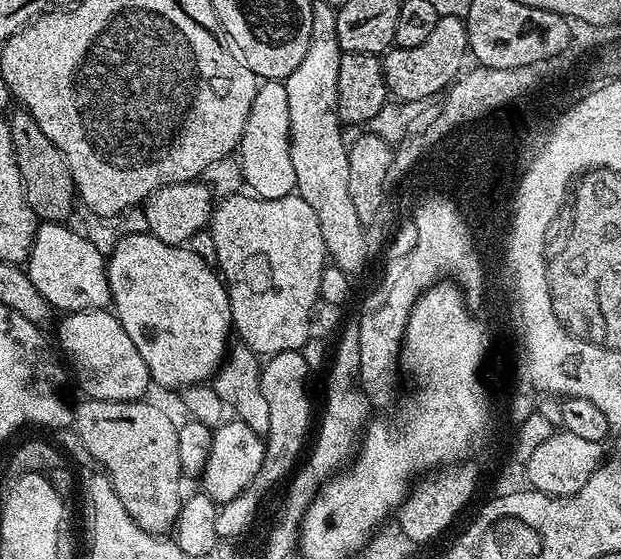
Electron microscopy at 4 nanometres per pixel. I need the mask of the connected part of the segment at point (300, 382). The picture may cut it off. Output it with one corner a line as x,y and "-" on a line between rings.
289,350
279,354
271,354
262,366
260,388
264,392
264,400
268,404
268,432
264,435
266,451
260,464
260,472
230,502
223,502
217,507
214,518
215,532
219,536
228,534
232,540
238,540
242,533
254,522
258,509
262,506
262,497
277,484
293,475
300,459
303,457
302,445
306,442
306,433
311,433
310,398
306,395
306,381
312,374
312,368
306,362
302,350

